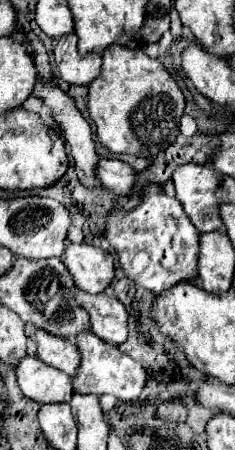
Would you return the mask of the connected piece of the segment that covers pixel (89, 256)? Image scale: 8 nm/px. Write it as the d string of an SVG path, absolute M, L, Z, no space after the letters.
M70 243L62 261L70 271L74 285L86 293L102 293L114 279L112 255L100 247Z

